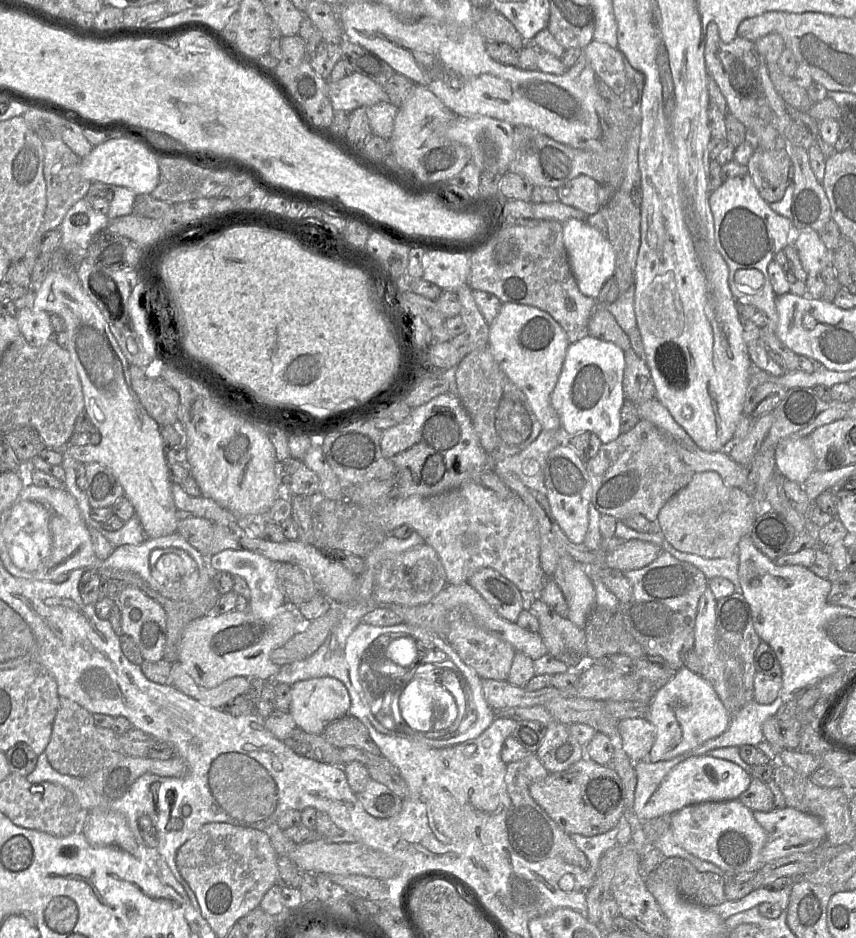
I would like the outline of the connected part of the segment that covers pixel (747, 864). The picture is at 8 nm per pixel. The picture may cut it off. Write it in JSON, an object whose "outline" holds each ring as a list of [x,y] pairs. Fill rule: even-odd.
{"outline":[[[739,799],[688,805],[670,816],[670,826],[676,842],[683,849],[701,860],[717,865],[724,872],[757,871],[763,864],[761,852],[767,840],[766,831],[756,821],[753,811]]]}

